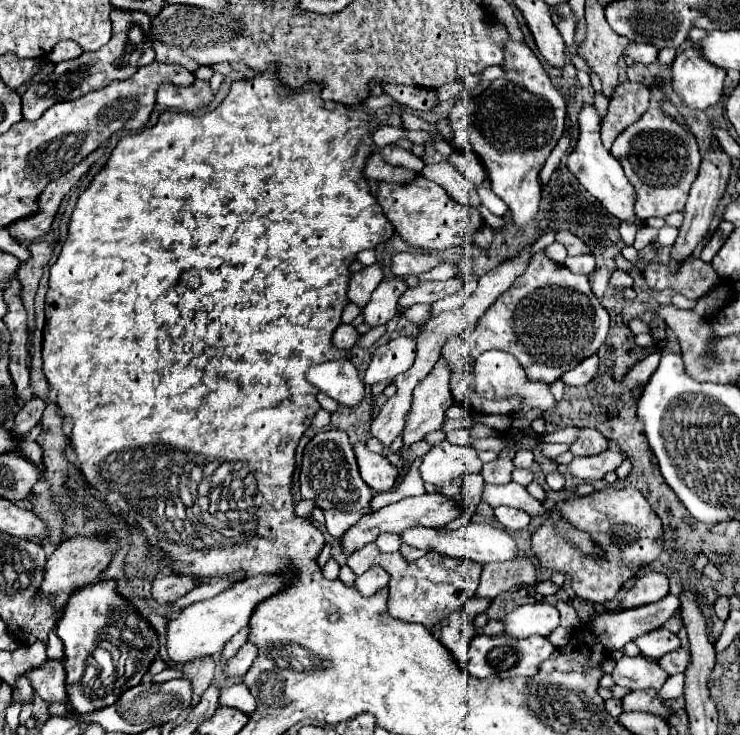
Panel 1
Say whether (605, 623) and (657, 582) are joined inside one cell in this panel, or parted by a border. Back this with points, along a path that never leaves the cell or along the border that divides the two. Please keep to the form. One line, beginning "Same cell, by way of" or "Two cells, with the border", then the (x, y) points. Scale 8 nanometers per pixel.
Two cells, with the border (617, 611), (631, 610), (632, 608), (645, 606), (646, 604), (653, 604), (654, 602), (657, 602), (658, 600), (665, 598), (669, 593)

